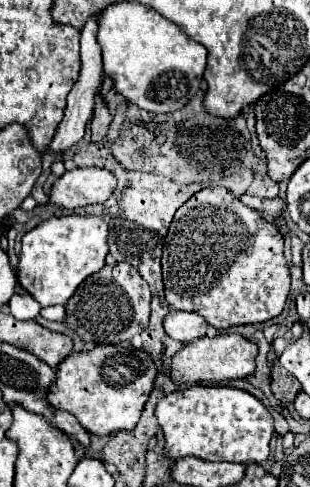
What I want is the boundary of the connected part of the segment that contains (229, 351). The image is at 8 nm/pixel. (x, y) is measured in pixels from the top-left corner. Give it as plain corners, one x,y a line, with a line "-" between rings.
215,335
201,337
187,343
175,357
171,365
171,377
175,383
199,383
199,381
227,381
227,379
243,379
255,373
255,357
257,345
243,335

